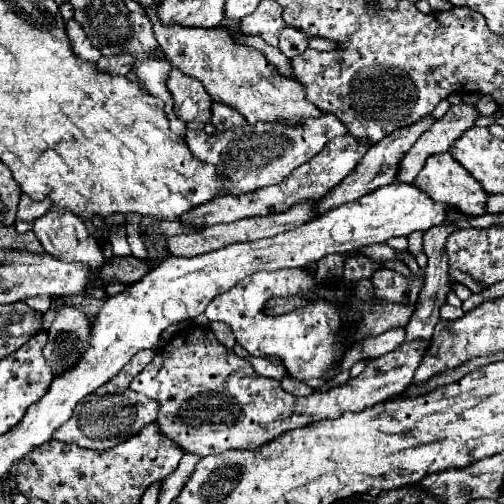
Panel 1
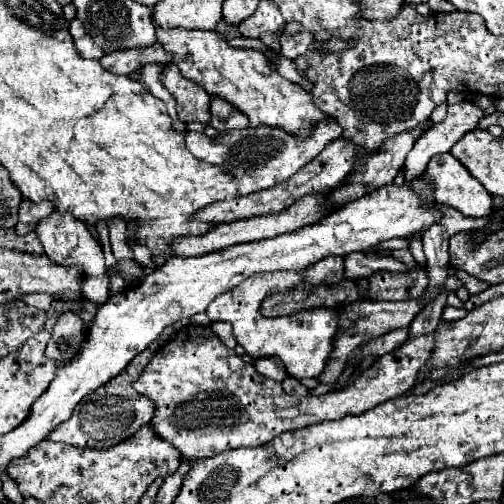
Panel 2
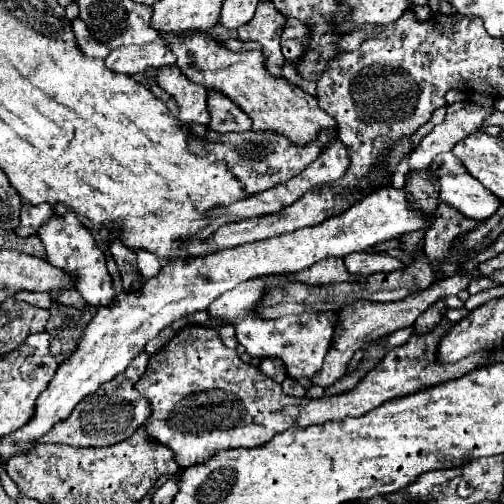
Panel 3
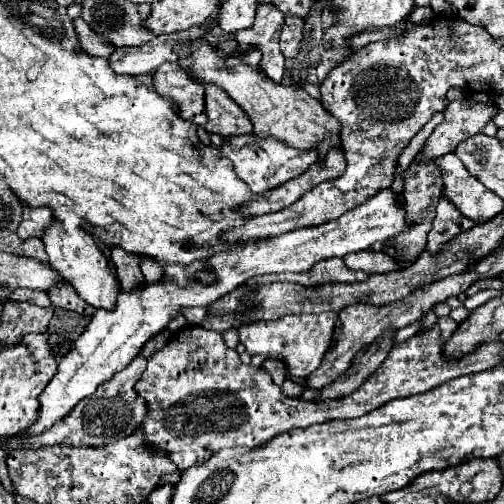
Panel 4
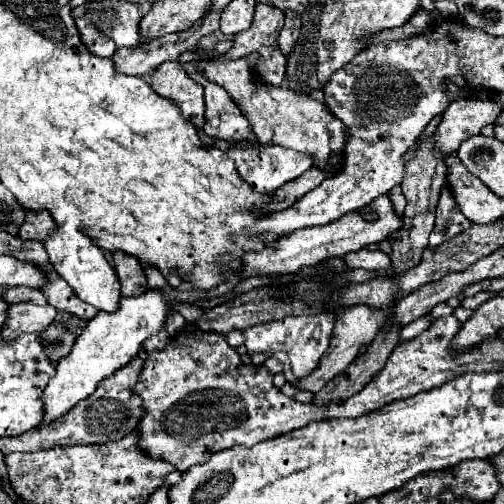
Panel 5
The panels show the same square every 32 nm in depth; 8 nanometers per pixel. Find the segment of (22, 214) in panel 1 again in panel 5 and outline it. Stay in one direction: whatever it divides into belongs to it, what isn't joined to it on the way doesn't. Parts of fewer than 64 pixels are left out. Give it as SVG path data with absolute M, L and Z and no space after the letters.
M26 212L26 222L20 226L20 238L44 242L52 234L52 228L56 228L56 224L48 212Z

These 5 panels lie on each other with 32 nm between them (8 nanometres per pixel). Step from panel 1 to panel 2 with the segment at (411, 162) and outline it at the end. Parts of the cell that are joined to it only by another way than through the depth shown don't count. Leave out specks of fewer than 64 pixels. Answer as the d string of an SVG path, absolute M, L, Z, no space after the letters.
M458 102L448 106L448 114L444 122L432 126L426 134L418 138L412 152L406 158L406 182L420 176L428 166L432 156L450 152L450 148L468 132L476 130L478 122L484 118L484 110L480 110L474 102Z

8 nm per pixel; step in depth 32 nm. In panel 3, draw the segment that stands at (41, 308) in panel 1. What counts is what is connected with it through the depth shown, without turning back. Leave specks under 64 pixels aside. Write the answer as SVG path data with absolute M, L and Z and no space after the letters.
M18 292L16 300L24 300L32 306L40 306L40 308L50 308L52 306L50 296L44 294L44 292Z

